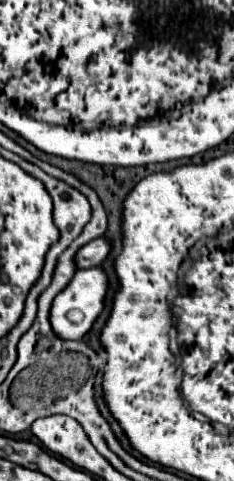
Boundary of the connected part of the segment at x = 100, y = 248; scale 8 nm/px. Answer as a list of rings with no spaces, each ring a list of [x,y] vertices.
[[[96,238],[88,242],[78,254],[76,254],[76,264],[78,268],[90,268],[90,266],[100,266],[106,256],[112,252],[112,244],[108,238]]]

